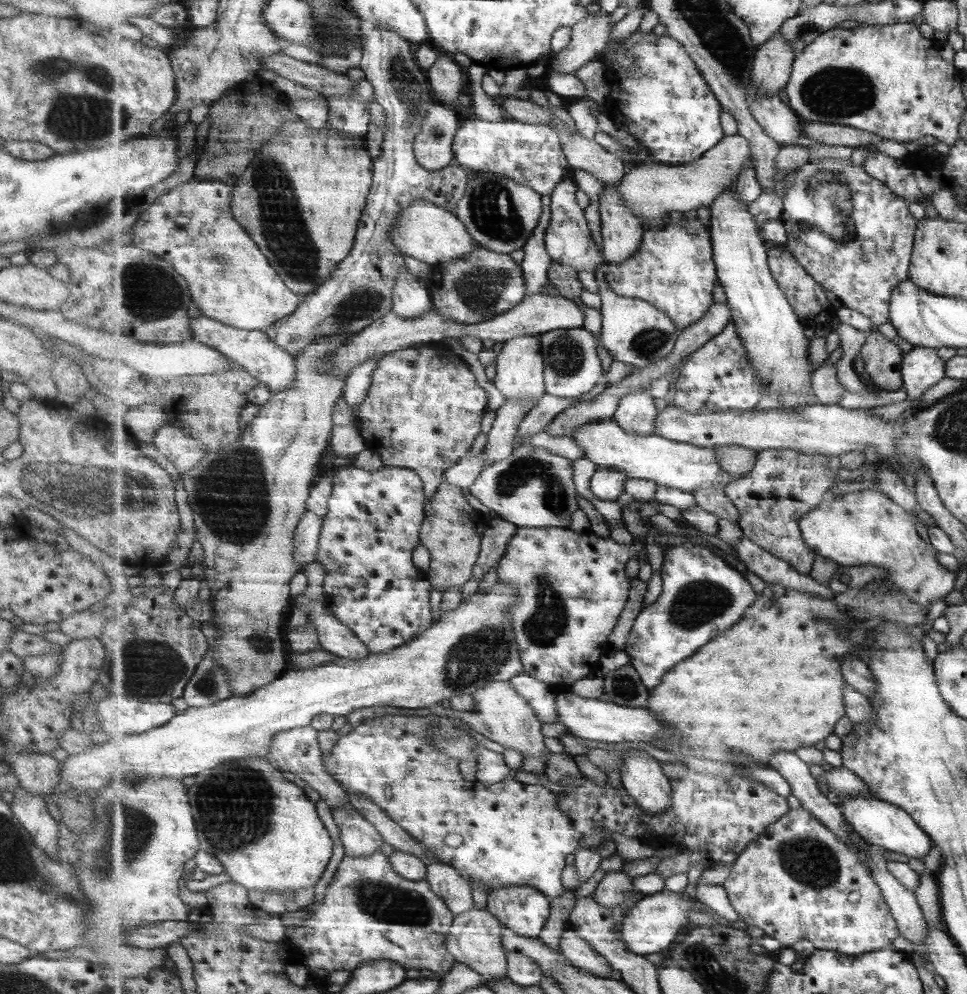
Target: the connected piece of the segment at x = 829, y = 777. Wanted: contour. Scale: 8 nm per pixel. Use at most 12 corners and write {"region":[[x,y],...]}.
{"region":[[833,767],[818,780],[840,796],[875,797],[847,767]]}

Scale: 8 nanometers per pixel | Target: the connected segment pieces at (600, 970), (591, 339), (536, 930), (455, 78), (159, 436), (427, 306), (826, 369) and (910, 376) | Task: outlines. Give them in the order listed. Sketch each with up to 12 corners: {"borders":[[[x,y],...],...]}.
{"borders":[[[573,928],[559,943],[569,963],[601,978],[611,978],[611,963]],[[540,334],[549,394],[577,398],[602,380],[596,336]],[[534,886],[491,891],[487,907],[503,928],[538,938],[550,899]],[[443,51],[426,70],[433,94],[457,104],[466,71]],[[175,426],[157,431],[153,443],[181,474],[209,454]],[[404,270],[392,312],[419,318],[433,308],[429,287]],[[828,358],[813,373],[814,402],[838,404],[847,391]],[[913,347],[902,373],[914,399],[946,376],[937,349]]]}

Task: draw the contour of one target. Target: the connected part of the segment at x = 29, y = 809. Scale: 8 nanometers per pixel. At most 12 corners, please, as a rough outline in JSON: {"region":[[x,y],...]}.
{"region":[[18,784],[9,804],[33,844],[51,860],[57,854],[58,825],[45,797]]}

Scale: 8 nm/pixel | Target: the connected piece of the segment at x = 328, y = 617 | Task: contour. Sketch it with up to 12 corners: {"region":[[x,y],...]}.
{"region":[[325,567],[305,569],[309,588],[294,607],[307,607],[325,651],[349,661],[372,654],[341,624],[325,598]]}

